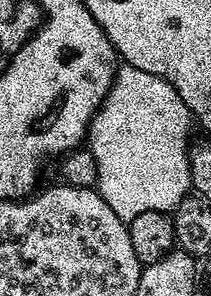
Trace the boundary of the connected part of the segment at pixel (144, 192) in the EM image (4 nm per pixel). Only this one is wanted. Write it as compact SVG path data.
M127 63L118 67L109 93L89 123L87 147L97 163L95 187L121 220L134 220L139 214L147 214L147 210L172 213L178 202L190 195L193 178L189 169L189 131L192 128L195 128L193 113L168 82Z

